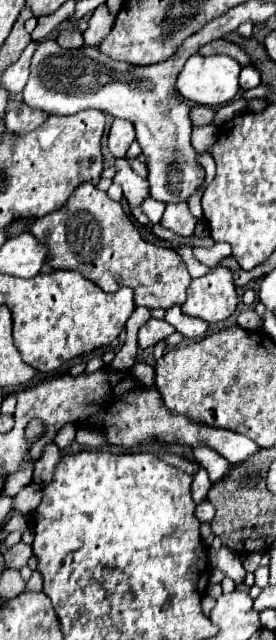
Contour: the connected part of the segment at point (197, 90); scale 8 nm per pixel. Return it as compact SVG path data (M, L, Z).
M191 55L183 67L183 71L179 73L177 79L177 91L191 103L197 105L209 105L209 107L217 107L217 105L225 105L229 101L233 101L233 97L237 95L239 89L239 63L227 55L211 55L211 57L203 57L203 55Z

